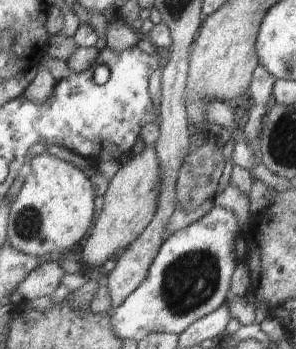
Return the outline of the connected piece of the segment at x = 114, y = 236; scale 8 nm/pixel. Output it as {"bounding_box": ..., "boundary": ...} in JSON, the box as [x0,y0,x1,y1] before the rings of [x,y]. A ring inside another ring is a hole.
{"bounding_box":[81,147,161,271],"boundary":[[[154,147],[145,148],[133,156],[125,165],[120,166],[111,179],[108,189],[99,201],[97,220],[90,237],[81,251],[81,265],[86,271],[102,269],[107,259],[115,258],[145,231],[153,221],[157,211],[157,195],[161,185],[159,159]]]}

